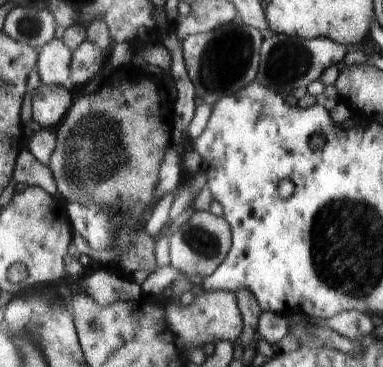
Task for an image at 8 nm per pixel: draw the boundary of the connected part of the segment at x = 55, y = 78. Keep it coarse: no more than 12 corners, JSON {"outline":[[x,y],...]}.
{"outline":[[62,39],[41,49],[38,74],[44,84],[68,88],[72,51]]}

